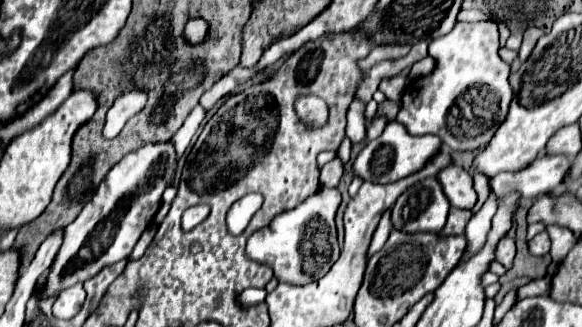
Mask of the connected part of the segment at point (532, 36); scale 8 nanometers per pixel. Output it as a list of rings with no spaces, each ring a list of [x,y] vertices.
[[[528,27],[528,29],[524,31],[524,41],[522,41],[522,47],[520,47],[520,51],[518,51],[518,55],[520,55],[522,61],[528,59],[528,55],[530,55],[530,51],[532,51],[534,43],[536,43],[542,35],[544,35],[544,31],[538,29],[538,27]]]

